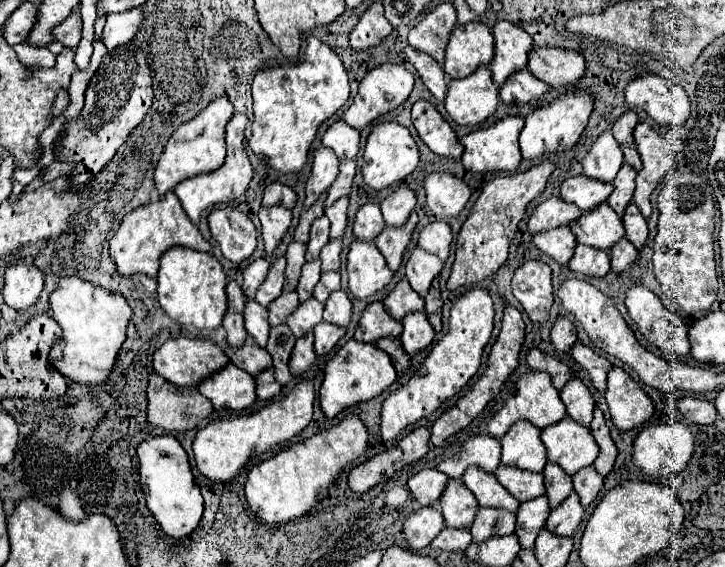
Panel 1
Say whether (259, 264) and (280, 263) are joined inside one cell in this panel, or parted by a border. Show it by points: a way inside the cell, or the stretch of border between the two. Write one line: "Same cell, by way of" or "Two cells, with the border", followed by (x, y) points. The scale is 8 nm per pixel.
Two cells, with the border (255, 300), (256, 291), (264, 282), (264, 279), (266, 278), (268, 271), (270, 270), (271, 263)

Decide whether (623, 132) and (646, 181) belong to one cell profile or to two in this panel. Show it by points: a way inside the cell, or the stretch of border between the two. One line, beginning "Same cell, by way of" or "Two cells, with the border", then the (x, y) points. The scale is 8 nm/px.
Two cells, with the border (637, 172), (640, 172), (643, 167), (642, 160), (640, 159), (638, 150), (636, 149), (633, 136), (634, 129), (636, 128), (636, 125), (639, 122)

